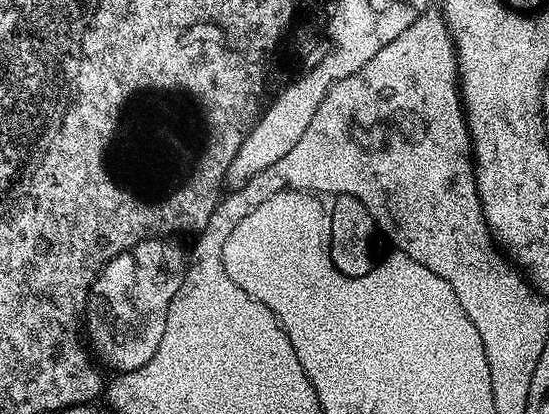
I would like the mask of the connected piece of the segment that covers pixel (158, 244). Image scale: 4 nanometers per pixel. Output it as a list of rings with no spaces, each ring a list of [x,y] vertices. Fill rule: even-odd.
[[[169,237],[144,239],[132,248],[131,254],[137,262],[137,267],[141,267],[141,295],[145,295],[145,303],[149,303],[149,307],[153,307],[153,315],[149,315],[149,331],[145,331],[145,335],[141,335],[141,339],[137,339],[137,343],[125,343],[125,347],[109,347],[109,351],[99,353],[103,363],[106,363],[104,366],[106,368],[108,368],[107,366],[114,367],[114,372],[134,371],[147,365],[147,361],[151,361],[151,357],[155,357],[153,343],[159,343],[163,337],[165,314],[175,293],[179,293],[179,285],[183,281],[187,266],[187,251],[173,242],[177,241]]]

